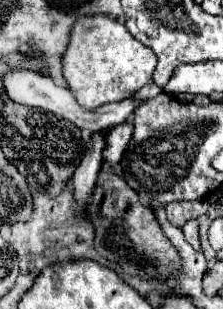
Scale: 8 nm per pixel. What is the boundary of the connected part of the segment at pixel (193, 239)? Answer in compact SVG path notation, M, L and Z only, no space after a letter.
M188 221L184 227L184 237L192 247L200 247L200 239L198 239L198 221Z

